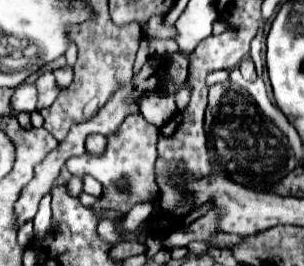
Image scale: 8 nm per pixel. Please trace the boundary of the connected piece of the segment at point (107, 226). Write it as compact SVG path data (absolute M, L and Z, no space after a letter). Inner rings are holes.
M102 221L102 223L98 225L98 233L100 233L100 237L106 239L108 243L116 243L116 241L120 239L118 231L114 229L114 225L112 225L110 221Z

